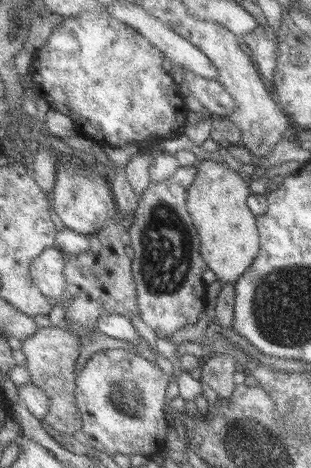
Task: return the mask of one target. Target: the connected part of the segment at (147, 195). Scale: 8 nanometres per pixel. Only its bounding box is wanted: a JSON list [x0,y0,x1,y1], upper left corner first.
[124,174,206,339]

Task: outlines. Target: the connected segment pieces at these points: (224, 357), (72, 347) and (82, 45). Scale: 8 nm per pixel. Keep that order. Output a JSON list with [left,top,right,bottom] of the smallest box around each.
[[199,354,238,398],[21,326,80,435],[30,12,189,146]]

